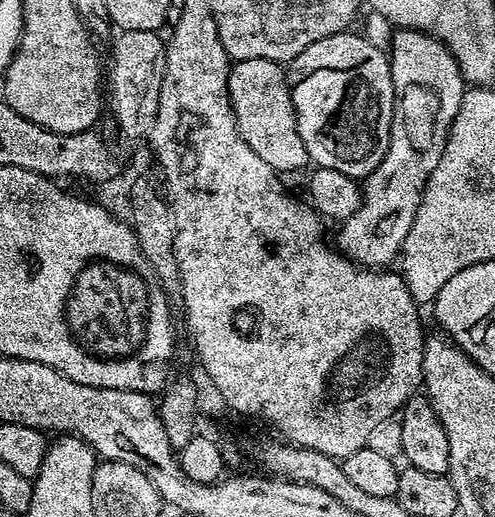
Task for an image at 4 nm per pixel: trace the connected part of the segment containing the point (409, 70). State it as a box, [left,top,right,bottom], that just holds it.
[335,28,467,266]

